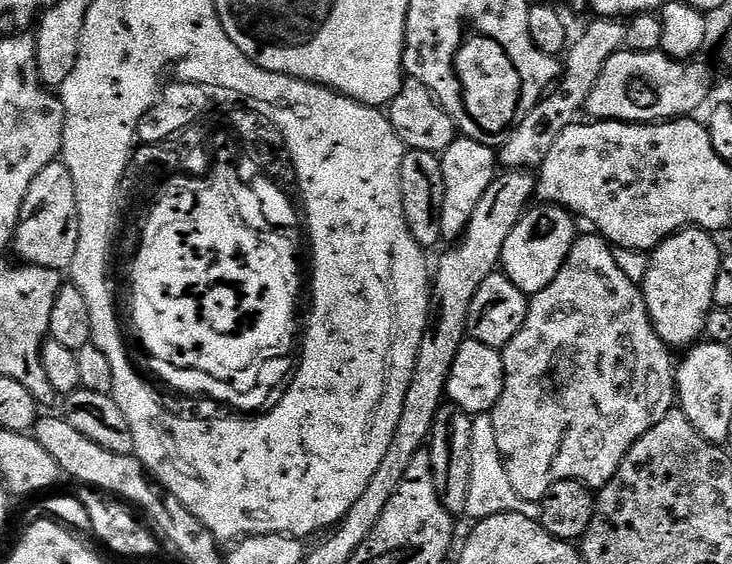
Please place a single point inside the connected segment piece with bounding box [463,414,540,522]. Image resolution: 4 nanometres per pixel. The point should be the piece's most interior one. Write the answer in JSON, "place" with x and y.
{"place":[490,492]}

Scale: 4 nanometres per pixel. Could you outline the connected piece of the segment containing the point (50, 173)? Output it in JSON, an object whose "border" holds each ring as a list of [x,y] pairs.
{"border":[[[62,162],[46,166],[30,182],[30,190],[20,208],[20,221],[16,227],[14,252],[23,263],[39,268],[68,270],[72,267],[74,250],[78,250],[78,198],[74,194],[74,178]]]}

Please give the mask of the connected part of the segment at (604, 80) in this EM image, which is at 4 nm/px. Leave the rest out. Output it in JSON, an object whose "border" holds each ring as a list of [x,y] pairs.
{"border":[[[663,50],[659,52],[615,52],[602,66],[602,74],[598,74],[598,82],[594,82],[594,90],[590,90],[590,98],[584,103],[584,112],[593,121],[620,120],[624,124],[655,124],[665,120],[688,118],[703,106],[712,92],[712,72],[703,64],[703,59],[693,58],[687,62],[673,60]]]}

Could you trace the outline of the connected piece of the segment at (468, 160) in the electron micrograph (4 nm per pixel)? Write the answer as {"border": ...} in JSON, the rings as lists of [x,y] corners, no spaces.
{"border":[[[458,138],[442,153],[440,165],[442,166],[442,182],[446,186],[446,194],[442,198],[442,237],[445,241],[455,242],[463,236],[470,218],[474,218],[474,209],[478,207],[478,202],[482,202],[482,194],[486,194],[486,190],[498,175],[498,152],[497,149],[486,146],[482,142]]]}

